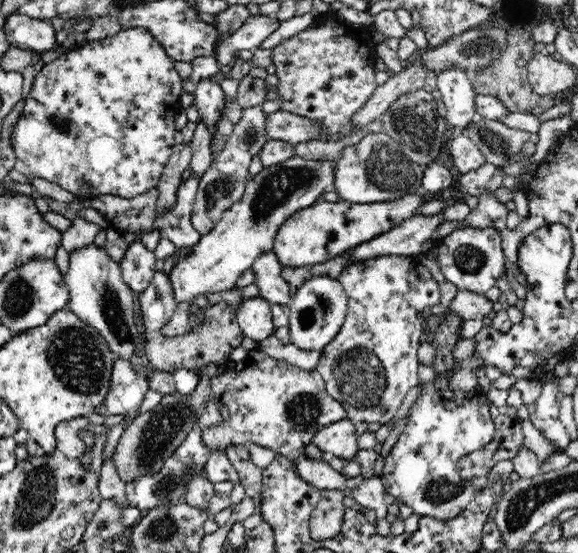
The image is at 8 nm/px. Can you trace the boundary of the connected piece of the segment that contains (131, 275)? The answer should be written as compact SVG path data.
M140 240L129 243L122 261L119 261L122 281L132 288L134 293L142 293L157 271L155 261L154 252L148 250Z

